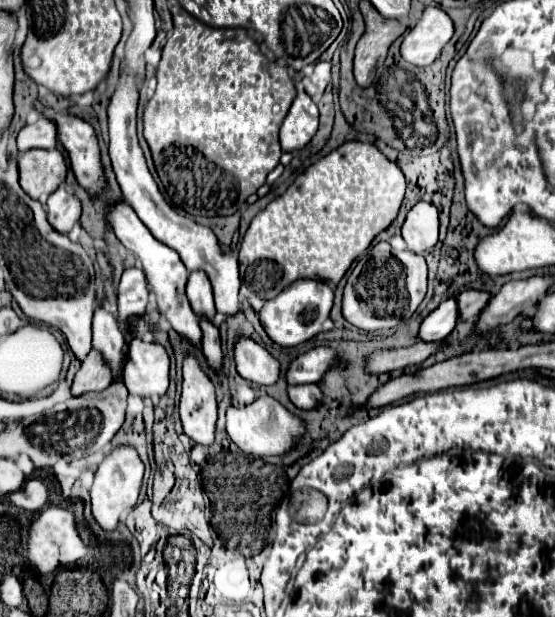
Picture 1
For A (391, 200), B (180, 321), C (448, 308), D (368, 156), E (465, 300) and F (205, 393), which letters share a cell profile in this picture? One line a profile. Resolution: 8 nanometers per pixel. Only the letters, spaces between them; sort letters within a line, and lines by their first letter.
A D
B
C
E
F

